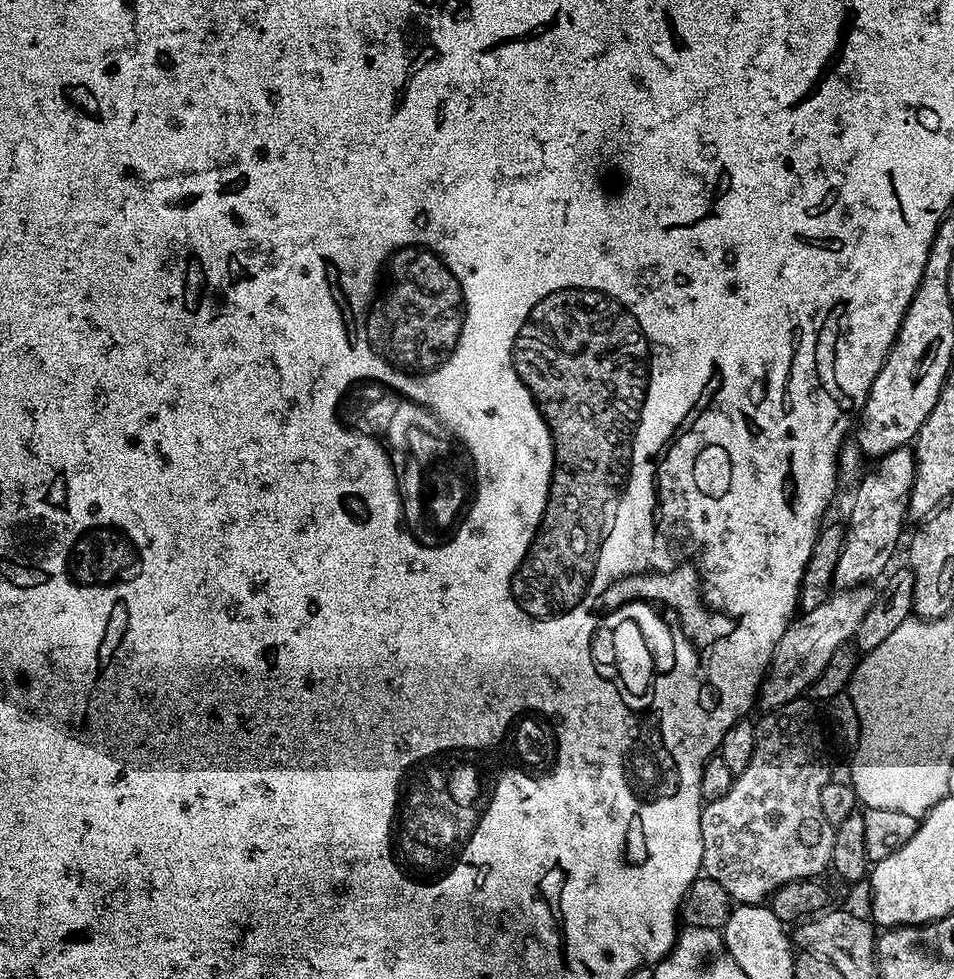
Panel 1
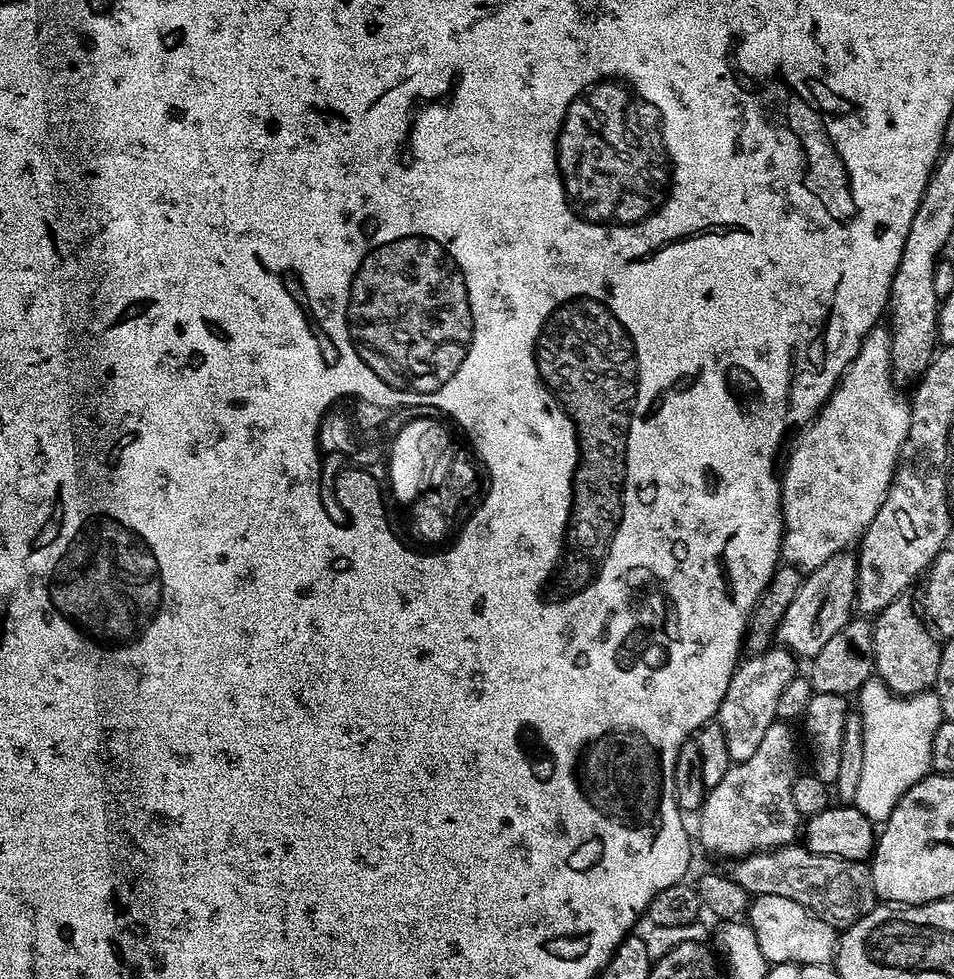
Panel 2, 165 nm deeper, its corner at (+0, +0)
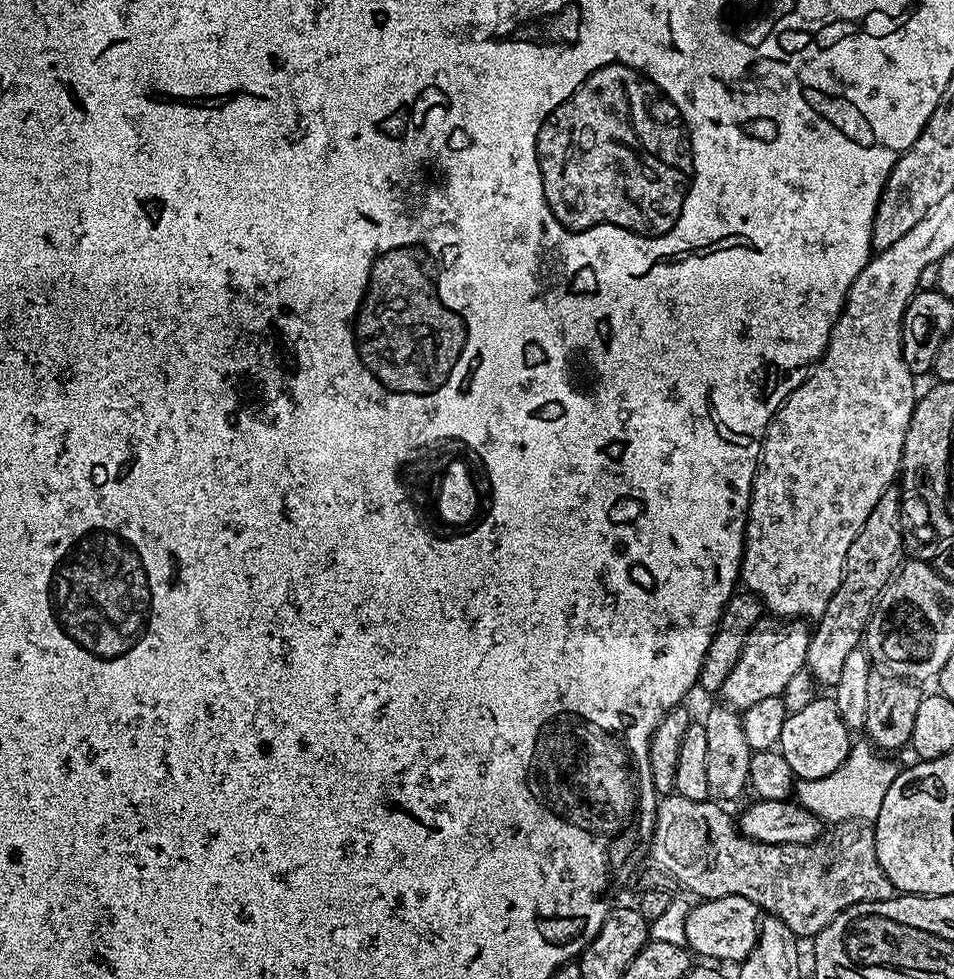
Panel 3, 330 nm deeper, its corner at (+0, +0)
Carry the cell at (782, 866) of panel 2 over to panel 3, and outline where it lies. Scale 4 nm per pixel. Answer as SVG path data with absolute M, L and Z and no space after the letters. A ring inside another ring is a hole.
M675 794L665 795L656 805L656 825L650 841L651 863L672 875L681 889L693 892L701 901L741 895L760 910L786 922L798 938L815 938L850 906L892 899L894 889L878 862L876 834L871 827L844 826L833 840L821 838L814 844L759 844L740 833L734 816L724 808L727 807L711 798L690 802L690 798Z

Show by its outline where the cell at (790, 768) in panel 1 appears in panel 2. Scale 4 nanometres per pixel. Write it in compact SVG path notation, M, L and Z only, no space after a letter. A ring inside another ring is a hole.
M774 722L762 737L758 750L750 758L733 763L726 778L707 789L698 818L700 844L710 855L739 858L797 843L802 817L798 806L794 806L792 787L801 768L800 752L796 749L798 732L792 727L788 722Z

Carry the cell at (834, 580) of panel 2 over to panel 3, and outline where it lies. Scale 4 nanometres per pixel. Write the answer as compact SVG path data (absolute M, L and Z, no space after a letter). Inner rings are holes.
M762 618L746 634L746 642L742 646L742 654L738 654L738 662L730 676L720 687L719 695L724 696L723 703L733 710L743 710L754 706L754 702L762 702L765 698L781 697L786 684L794 674L805 671L806 650L810 628L800 618Z

